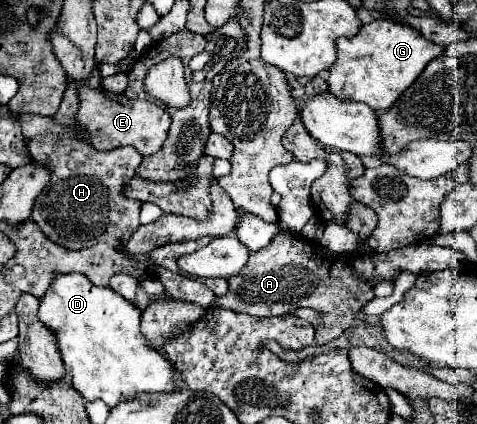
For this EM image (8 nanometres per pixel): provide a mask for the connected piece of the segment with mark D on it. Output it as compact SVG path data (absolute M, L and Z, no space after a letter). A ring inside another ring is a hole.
M65 274L57 276L39 306L39 320L57 334L57 344L67 368L71 368L71 382L75 390L85 400L103 400L109 408L131 400L143 392L175 392L177 390L177 372L175 366L165 358L161 350L155 350L147 344L147 338L139 330L141 312L135 304L127 302L123 296L109 288L93 286L83 274Z

